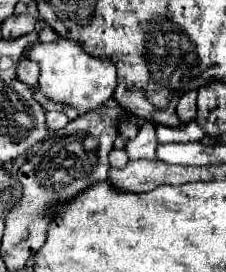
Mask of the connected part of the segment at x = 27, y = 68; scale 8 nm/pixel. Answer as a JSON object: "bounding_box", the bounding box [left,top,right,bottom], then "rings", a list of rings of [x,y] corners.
{"bounding_box":[17,58,39,88],"rings":[[[23,58],[17,66],[17,80],[25,82],[31,88],[37,88],[37,78],[39,78],[39,66],[27,58]]]}

